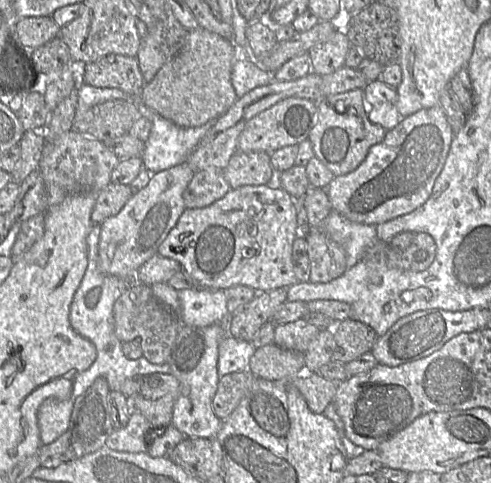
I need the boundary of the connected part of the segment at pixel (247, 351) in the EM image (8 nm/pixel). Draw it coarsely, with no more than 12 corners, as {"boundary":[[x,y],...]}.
{"boundary":[[226,334],[218,346],[219,378],[247,370],[255,348]]}

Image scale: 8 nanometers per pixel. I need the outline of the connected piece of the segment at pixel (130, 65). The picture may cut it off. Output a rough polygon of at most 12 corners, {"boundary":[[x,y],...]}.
{"boundary":[[136,58],[86,64],[83,83],[138,98],[146,84]]}

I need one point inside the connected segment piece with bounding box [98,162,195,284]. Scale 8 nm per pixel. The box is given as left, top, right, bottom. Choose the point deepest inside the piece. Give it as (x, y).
(127, 240)

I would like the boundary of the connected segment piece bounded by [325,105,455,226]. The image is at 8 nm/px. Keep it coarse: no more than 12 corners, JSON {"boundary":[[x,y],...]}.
{"boundary":[[439,105],[402,118],[325,189],[373,226],[430,196],[454,134]]}

